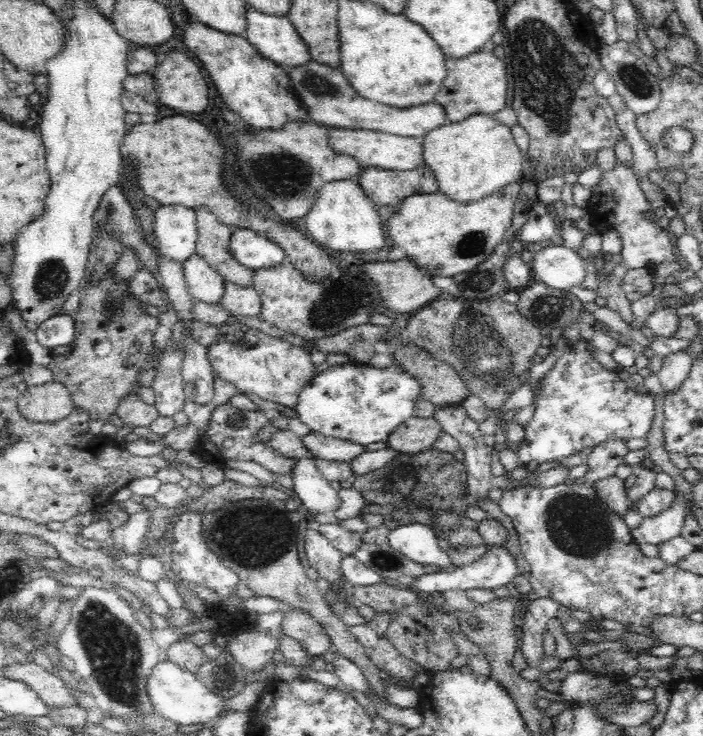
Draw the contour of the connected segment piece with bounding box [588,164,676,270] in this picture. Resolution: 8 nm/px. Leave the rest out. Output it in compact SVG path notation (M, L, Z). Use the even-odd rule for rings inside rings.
M618 164L612 172L604 172L600 184L594 188L588 214L592 216L592 224L598 229L599 234L613 230L622 241L621 262L627 269L645 267L646 262L655 265L676 262L674 246L668 238L668 231L660 228L656 222L648 220L648 212L652 212L650 204L642 194L632 168L624 168Z

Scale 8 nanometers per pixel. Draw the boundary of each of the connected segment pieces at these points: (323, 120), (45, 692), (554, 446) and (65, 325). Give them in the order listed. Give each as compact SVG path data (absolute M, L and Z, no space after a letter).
M311 61L303 66L287 68L290 89L305 108L308 122L323 127L342 127L345 129L360 129L388 131L390 134L412 138L426 136L430 130L437 129L447 123L442 105L436 101L426 105L418 105L408 109L396 109L382 103L373 102L359 97L343 77L340 67L319 65Z
M9 661L2 671L4 677L30 686L49 708L79 706L74 694L57 673L50 673L34 662L18 664Z
M588 341L580 342L578 348L570 350L568 354L562 354L554 362L552 370L547 369L542 396L538 400L534 400L534 402L538 402L536 414L528 424L524 425L526 436L520 444L517 454L520 456L520 462L536 462L536 464L552 462L556 458L576 454L584 446L598 446L610 437L628 441L629 438L644 438L649 433L655 415L655 400L652 395L641 394L634 388L629 388L620 377L612 376L612 373L604 368L591 352Z
M58 313L56 316L45 320L36 330L38 343L48 349L56 346L71 345L75 335L74 317L68 314Z

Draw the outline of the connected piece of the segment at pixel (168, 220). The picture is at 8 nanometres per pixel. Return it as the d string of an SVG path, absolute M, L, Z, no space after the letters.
M172 205L154 210L153 244L155 252L165 260L186 262L195 253L198 225L194 209Z

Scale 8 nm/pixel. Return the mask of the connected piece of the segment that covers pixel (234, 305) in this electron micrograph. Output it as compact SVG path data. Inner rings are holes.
M225 282L219 304L233 315L259 316L262 310L261 298L254 286L238 286L232 282Z

